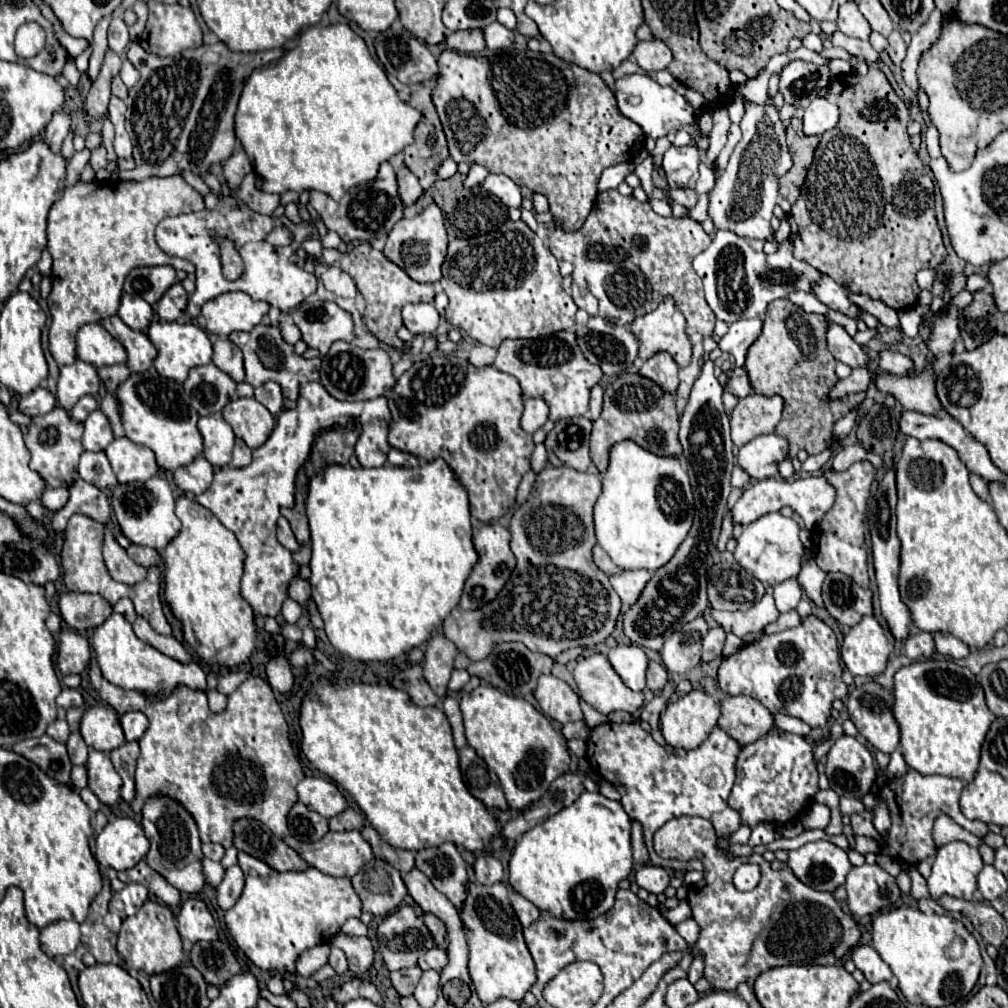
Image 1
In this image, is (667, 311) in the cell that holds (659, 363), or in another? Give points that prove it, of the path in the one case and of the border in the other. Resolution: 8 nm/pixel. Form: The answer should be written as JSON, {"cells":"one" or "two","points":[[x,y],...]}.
{"cells":"two","points":[[642,361],[648,360],[648,358],[651,358],[658,352],[668,352],[679,367]]}

